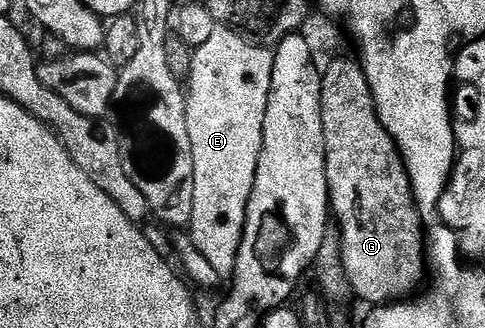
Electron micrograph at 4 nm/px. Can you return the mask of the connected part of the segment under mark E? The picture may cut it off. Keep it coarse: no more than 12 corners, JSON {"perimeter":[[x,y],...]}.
{"perimeter":[[217,24],[191,50],[190,234],[236,272],[271,48]]}

